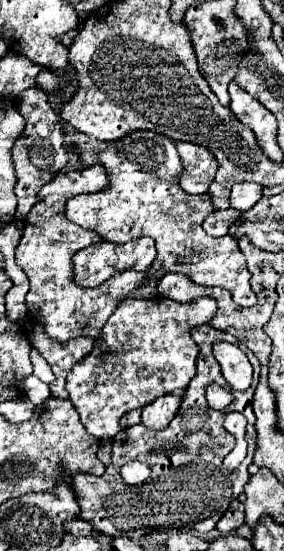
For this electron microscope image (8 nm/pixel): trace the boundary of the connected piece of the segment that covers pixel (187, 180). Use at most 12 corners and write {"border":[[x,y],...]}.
{"border":[[175,143],[185,193],[207,193],[215,179],[213,153],[195,143]]}

